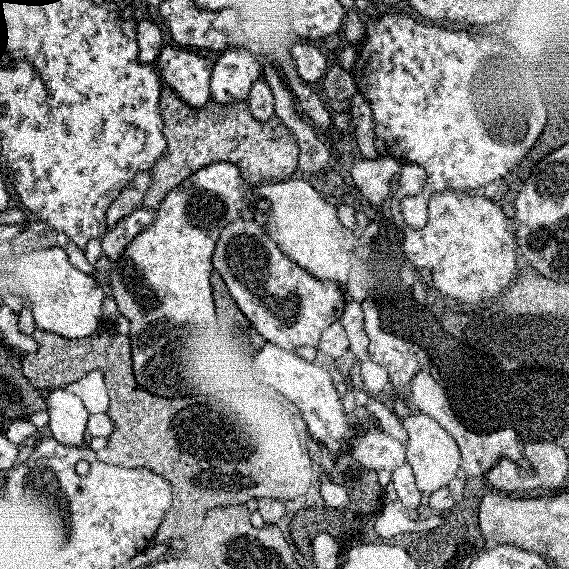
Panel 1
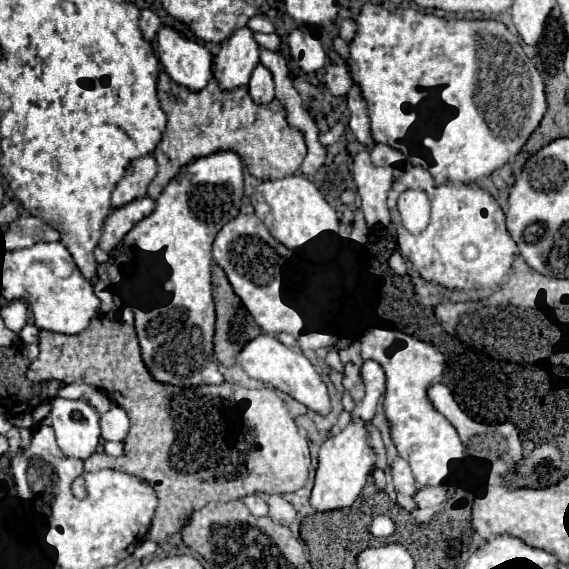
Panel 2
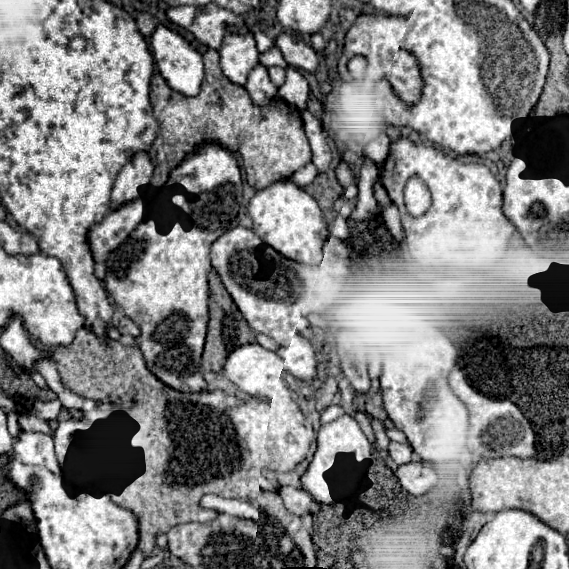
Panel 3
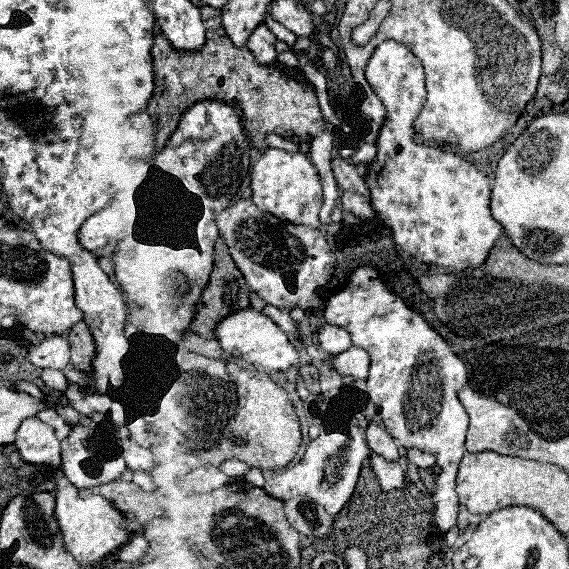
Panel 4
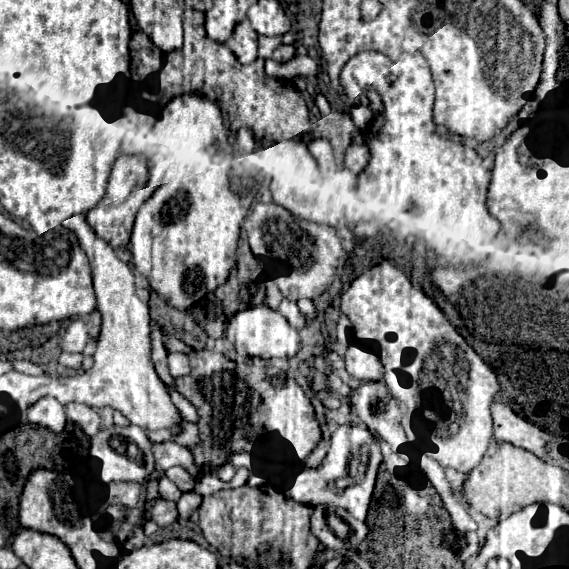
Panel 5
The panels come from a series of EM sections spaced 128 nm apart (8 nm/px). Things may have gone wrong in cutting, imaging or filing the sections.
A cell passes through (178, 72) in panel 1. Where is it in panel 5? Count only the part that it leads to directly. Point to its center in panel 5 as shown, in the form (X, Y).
(158, 11)

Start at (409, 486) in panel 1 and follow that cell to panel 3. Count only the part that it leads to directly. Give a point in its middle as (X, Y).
(398, 452)

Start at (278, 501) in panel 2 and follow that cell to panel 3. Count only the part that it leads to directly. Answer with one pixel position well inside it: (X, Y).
(299, 502)

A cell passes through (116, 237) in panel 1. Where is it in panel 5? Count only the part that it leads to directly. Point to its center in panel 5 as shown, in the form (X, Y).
(113, 221)

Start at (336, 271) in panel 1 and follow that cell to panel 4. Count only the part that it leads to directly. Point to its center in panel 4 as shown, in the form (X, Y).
(288, 186)

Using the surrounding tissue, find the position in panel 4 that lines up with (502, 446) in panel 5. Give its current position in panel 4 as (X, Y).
(482, 440)

